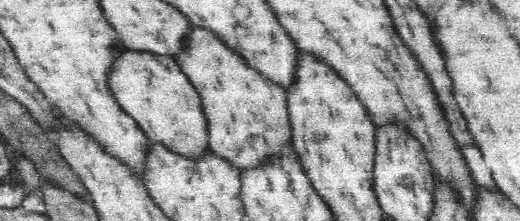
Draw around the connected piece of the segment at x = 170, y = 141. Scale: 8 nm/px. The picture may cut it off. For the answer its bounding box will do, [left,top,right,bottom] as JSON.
[111,51,212,162]

